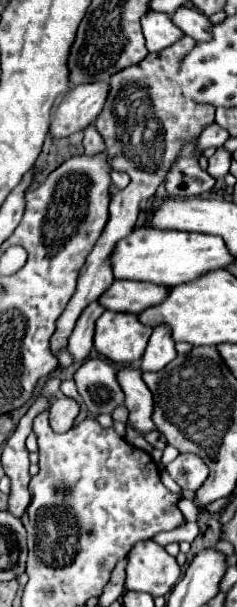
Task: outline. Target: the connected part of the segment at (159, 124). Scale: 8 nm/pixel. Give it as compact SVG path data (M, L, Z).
M184 35L167 49L159 53L149 53L137 65L129 65L111 77L111 93L107 105L103 107L103 113L95 121L95 129L99 131L99 135L107 145L107 163L115 171L125 171L131 177L131 183L123 191L115 193L115 197L111 197L109 221L95 249L89 253L79 273L77 291L67 303L63 315L59 317L57 331L51 337L53 353L57 353L61 347L67 345L71 329L75 327L75 321L79 319L81 311L89 305L89 301L95 301L103 291L111 287L111 281L115 281L109 259L115 251L115 245L123 237L127 237L127 233L131 233L131 229L135 227L141 201L155 195L157 187L165 181L165 175L169 173L171 165L179 157L183 145L189 141L197 141L201 131L207 125L215 123L215 107L191 105L183 97L179 83L175 81L175 73L179 71L179 61L189 53L191 45L195 45L195 40Z

